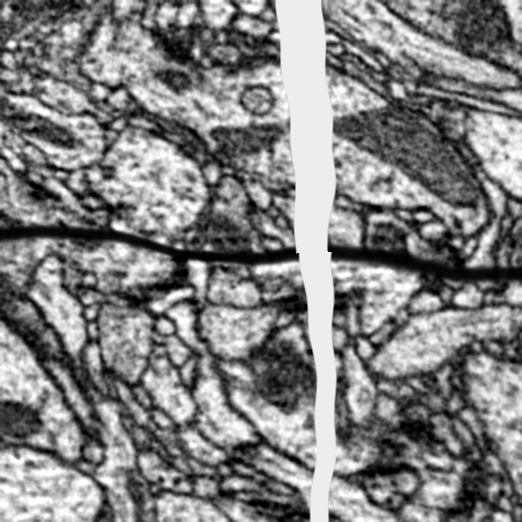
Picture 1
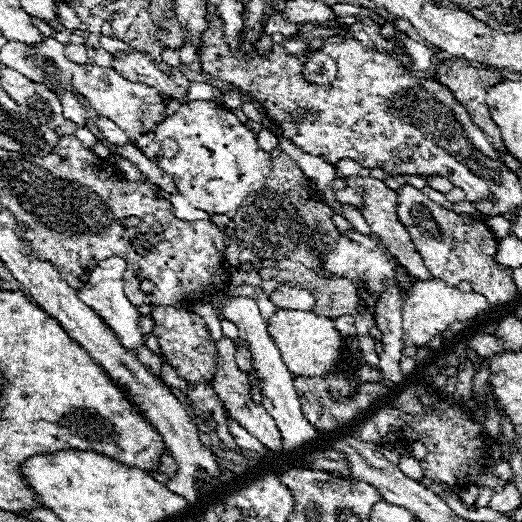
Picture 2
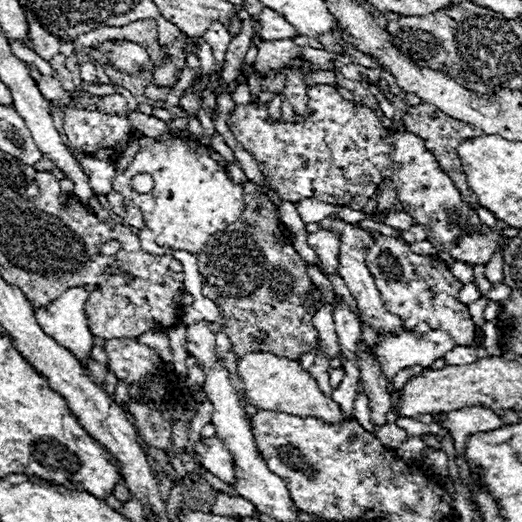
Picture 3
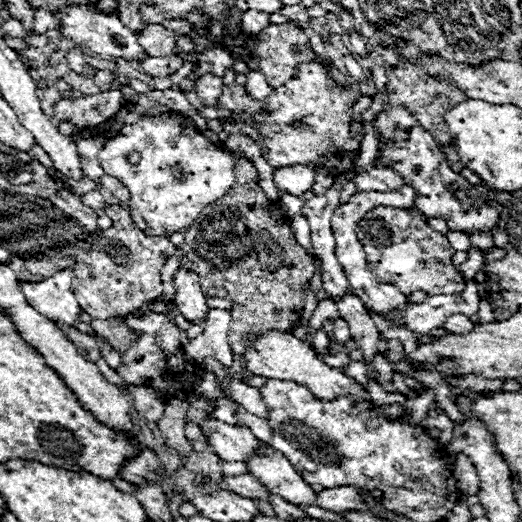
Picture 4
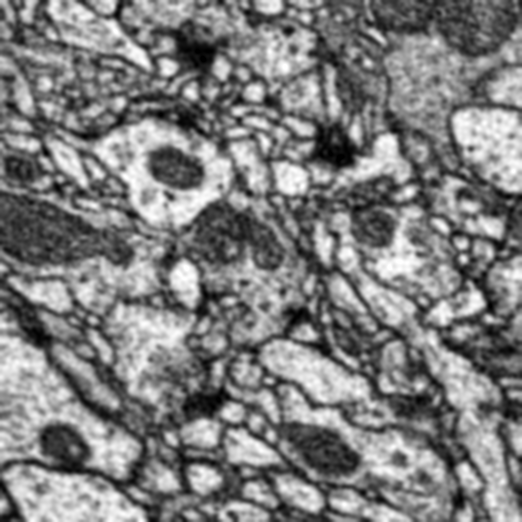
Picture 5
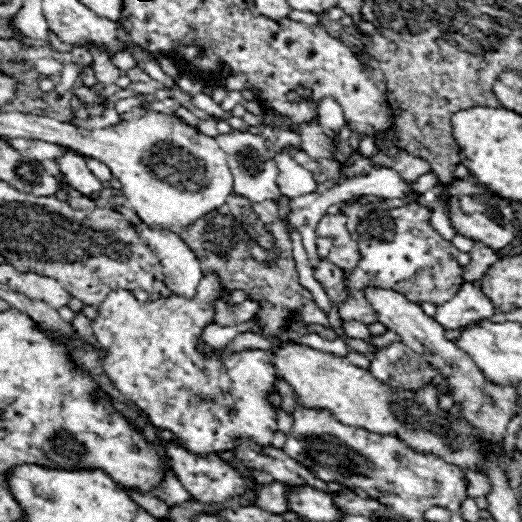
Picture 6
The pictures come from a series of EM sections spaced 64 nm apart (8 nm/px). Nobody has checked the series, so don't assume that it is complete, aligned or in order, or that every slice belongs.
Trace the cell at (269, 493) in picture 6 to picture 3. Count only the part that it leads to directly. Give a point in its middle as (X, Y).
(231, 508)

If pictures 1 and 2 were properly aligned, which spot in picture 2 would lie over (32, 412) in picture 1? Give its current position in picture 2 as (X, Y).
(94, 416)

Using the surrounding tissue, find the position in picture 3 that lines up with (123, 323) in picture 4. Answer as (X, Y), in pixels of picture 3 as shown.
(129, 345)

